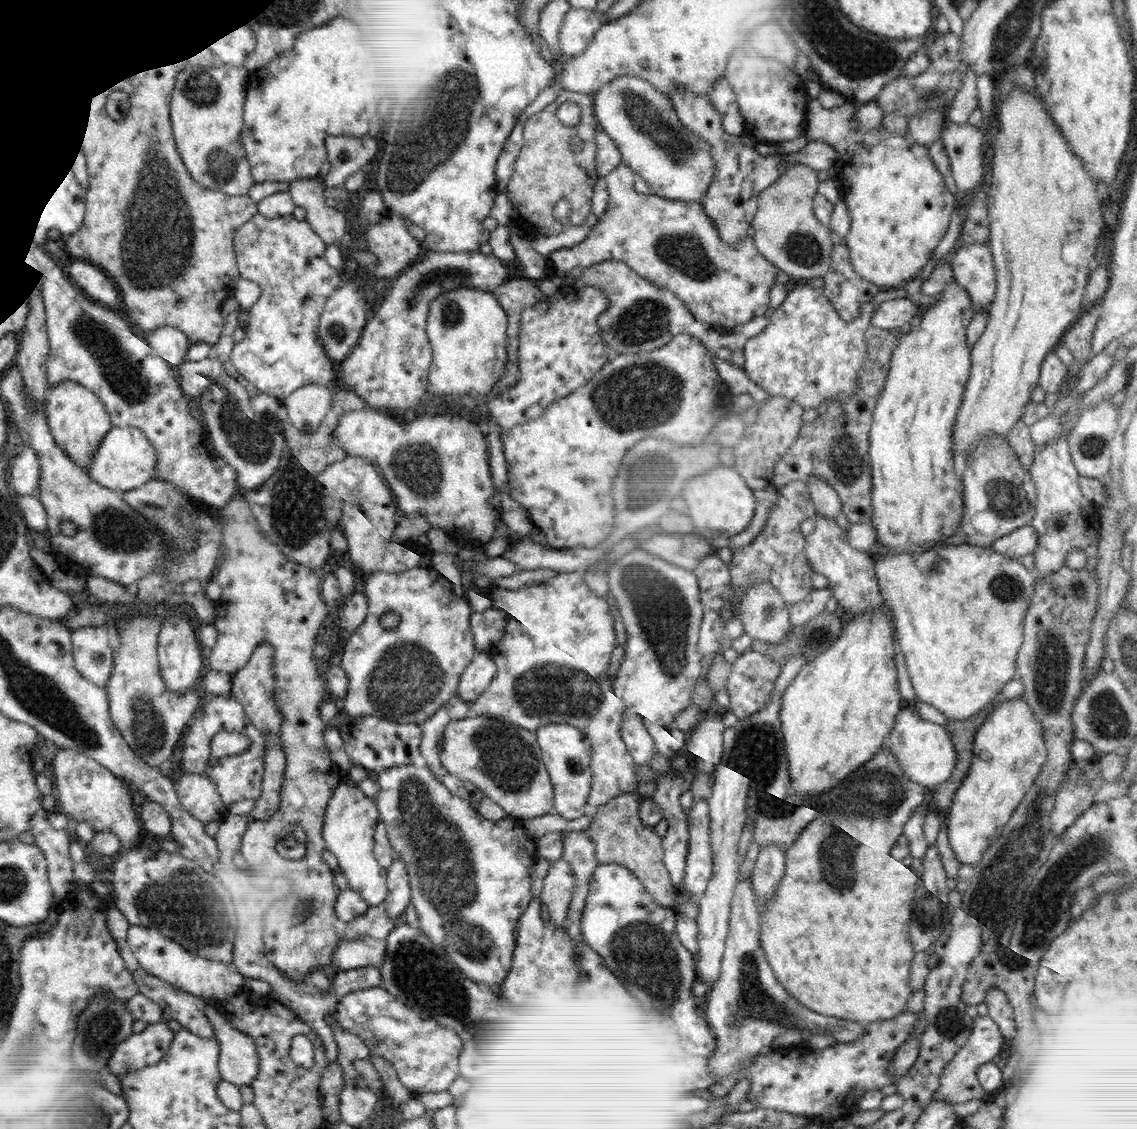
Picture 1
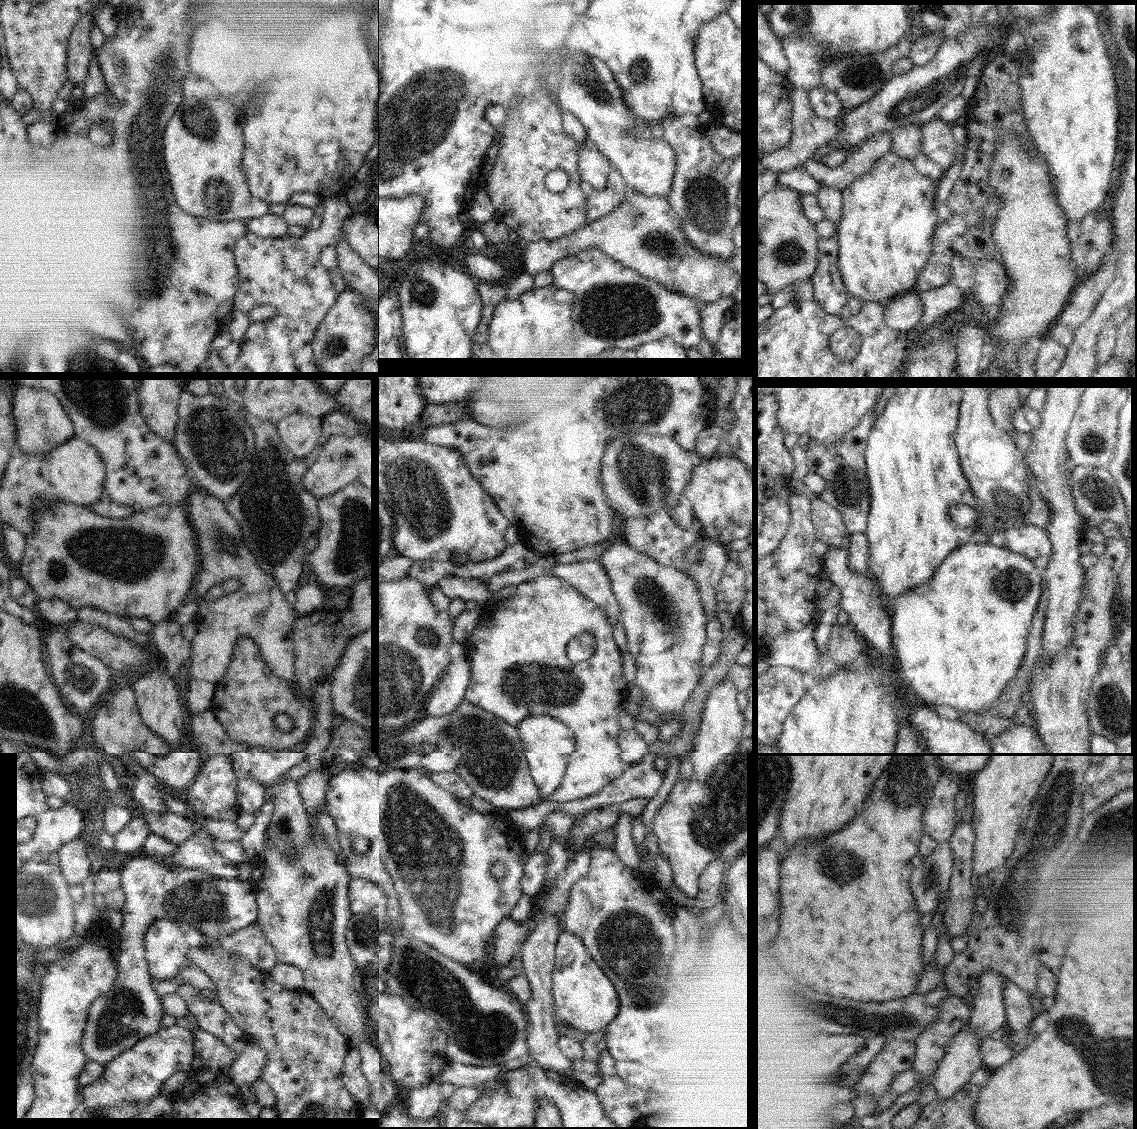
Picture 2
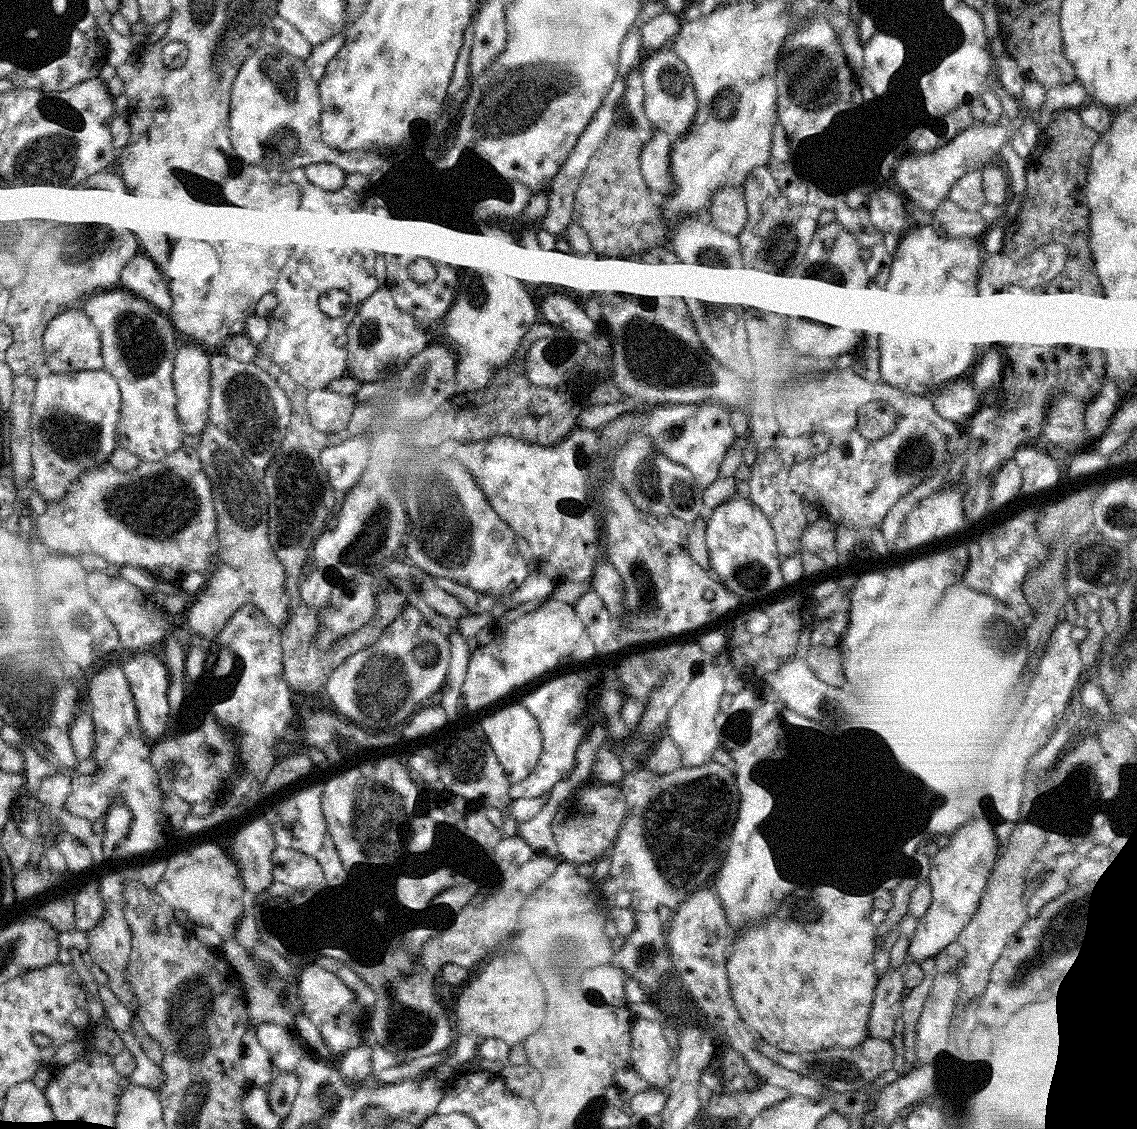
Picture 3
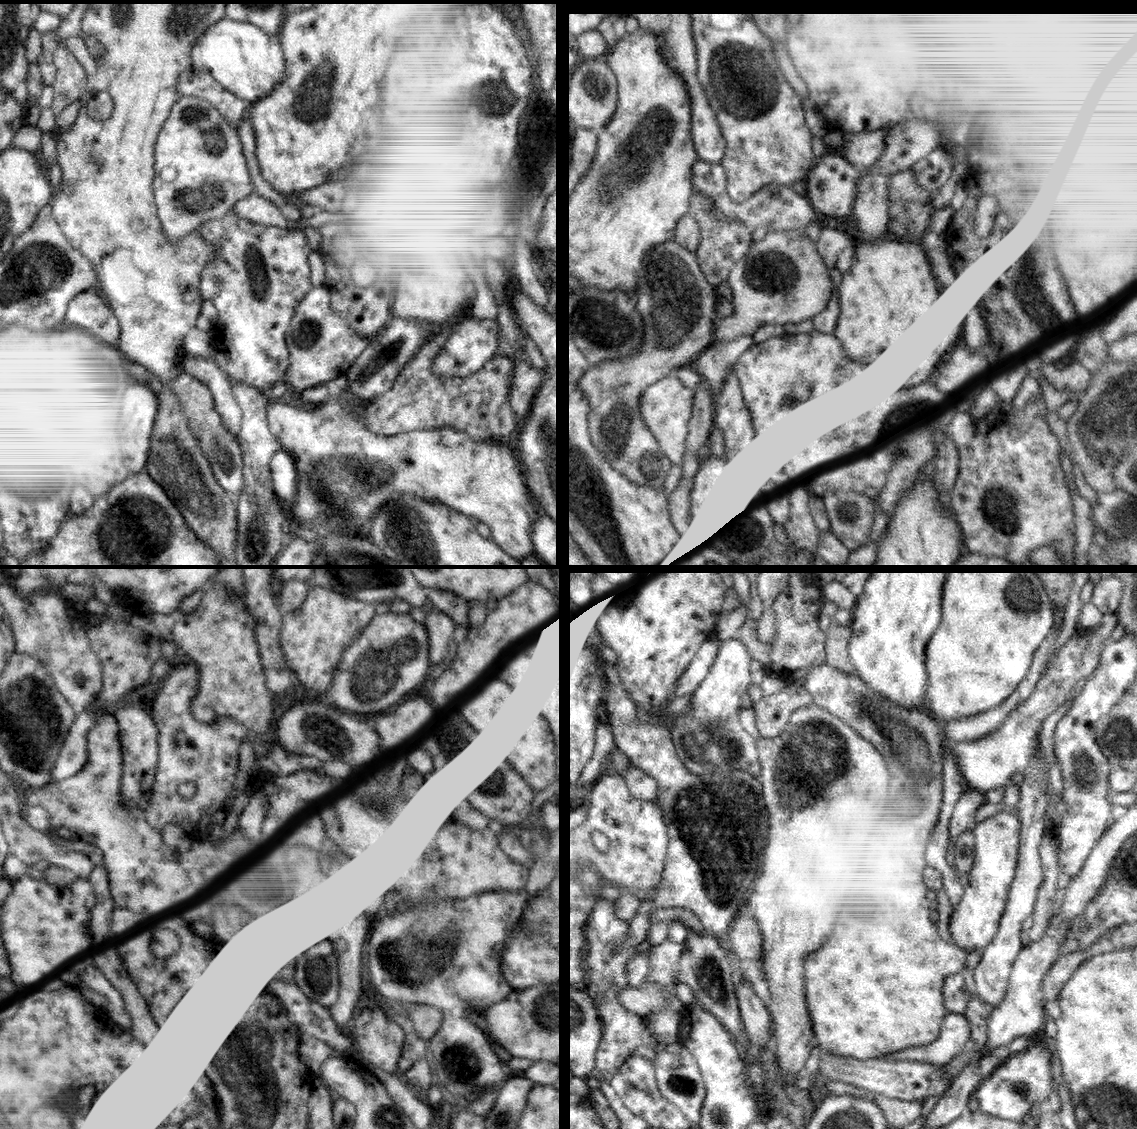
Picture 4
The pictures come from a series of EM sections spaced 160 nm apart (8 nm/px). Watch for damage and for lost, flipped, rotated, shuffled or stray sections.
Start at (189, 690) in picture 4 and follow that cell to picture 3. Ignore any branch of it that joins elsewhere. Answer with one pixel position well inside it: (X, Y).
(201, 742)

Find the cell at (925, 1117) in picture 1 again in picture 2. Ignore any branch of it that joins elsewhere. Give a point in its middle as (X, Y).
(963, 1058)

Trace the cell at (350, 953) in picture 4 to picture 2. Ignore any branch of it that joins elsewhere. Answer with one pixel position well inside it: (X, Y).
(364, 894)

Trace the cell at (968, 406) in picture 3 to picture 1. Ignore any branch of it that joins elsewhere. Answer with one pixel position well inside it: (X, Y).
(895, 314)

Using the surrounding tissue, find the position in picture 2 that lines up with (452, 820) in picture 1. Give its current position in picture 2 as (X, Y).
(437, 814)

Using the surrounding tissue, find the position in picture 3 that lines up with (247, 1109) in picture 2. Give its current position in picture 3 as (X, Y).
(140, 1066)

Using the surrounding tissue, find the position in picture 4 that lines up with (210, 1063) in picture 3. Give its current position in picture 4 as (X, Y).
(276, 1106)

